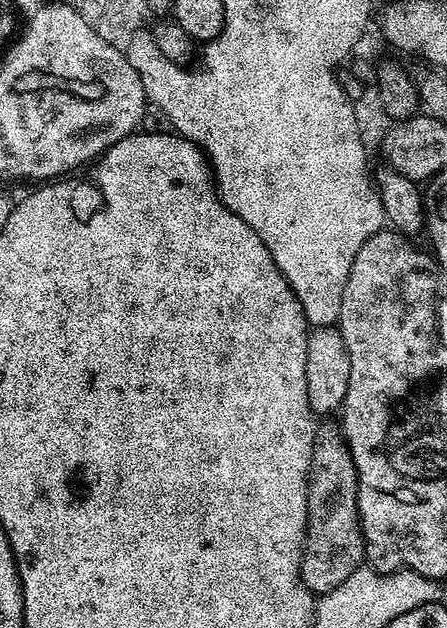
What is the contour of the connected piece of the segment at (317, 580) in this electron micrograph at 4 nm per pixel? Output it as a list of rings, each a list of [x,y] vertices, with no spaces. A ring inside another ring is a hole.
[[[322,425],[313,441],[307,484],[307,528],[301,557],[301,582],[315,596],[339,588],[365,562],[365,537],[357,507],[355,462],[336,425]]]

